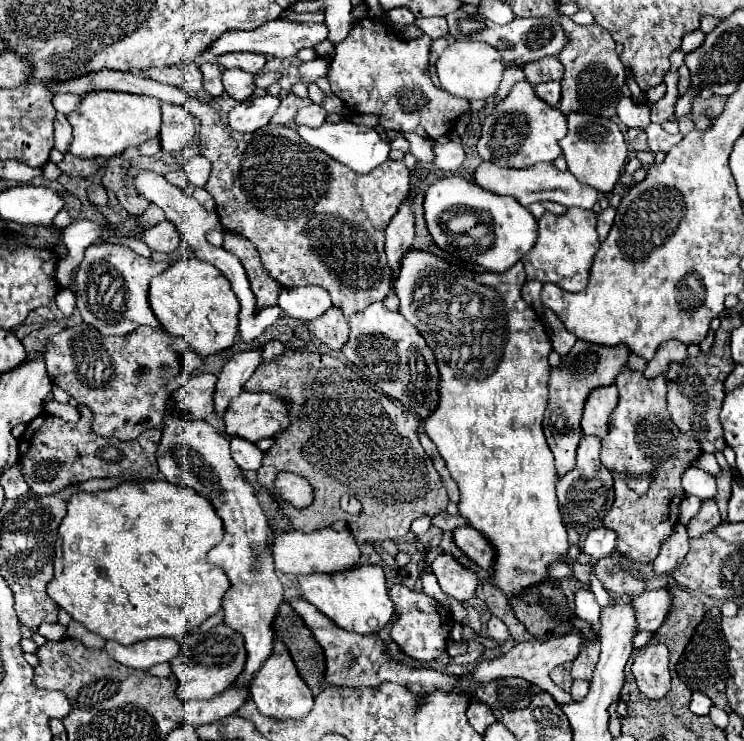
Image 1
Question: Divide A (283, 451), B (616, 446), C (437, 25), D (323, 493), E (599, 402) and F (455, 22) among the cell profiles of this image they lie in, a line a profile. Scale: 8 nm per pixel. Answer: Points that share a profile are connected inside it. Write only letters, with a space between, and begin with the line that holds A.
A D
B
C
E
F

